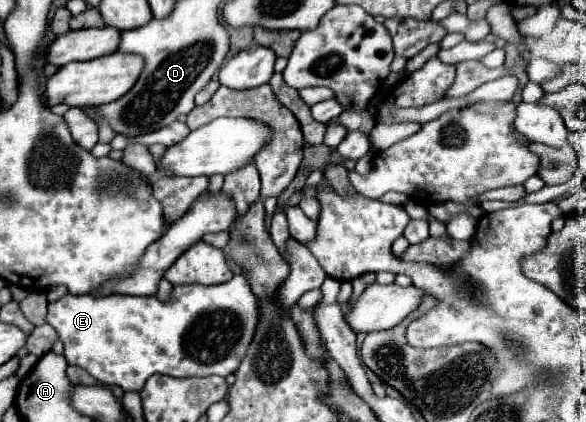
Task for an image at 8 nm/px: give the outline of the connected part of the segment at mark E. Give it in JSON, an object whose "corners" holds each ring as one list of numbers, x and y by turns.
{"corners":[[234,275,222,285,174,287,168,303,158,301,158,297,64,295,48,305,46,321,58,331,68,365,86,369,100,383,118,385,124,391,142,391,146,379,154,373,170,377,226,377,228,373,234,373,250,347,250,339,254,339,254,327,258,325,258,299,250,291,246,277]]}

